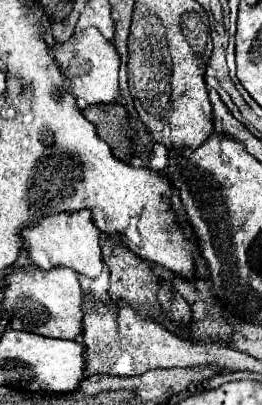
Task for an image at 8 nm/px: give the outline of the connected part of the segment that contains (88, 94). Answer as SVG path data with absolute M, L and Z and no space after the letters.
M88 28L82 34L74 34L68 42L64 42L54 52L56 62L62 68L62 74L66 82L70 84L72 92L86 100L88 104L114 104L120 96L118 88L118 68L120 68L120 56L112 42L108 42L98 28Z

